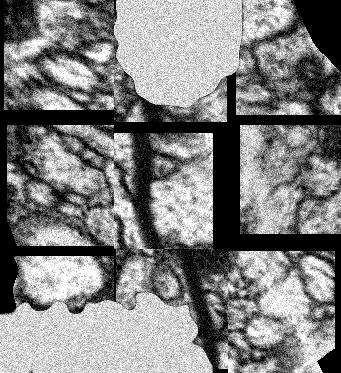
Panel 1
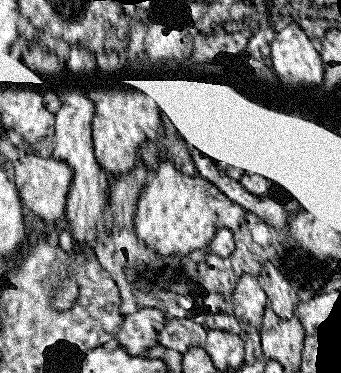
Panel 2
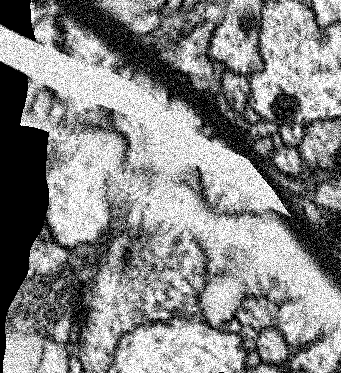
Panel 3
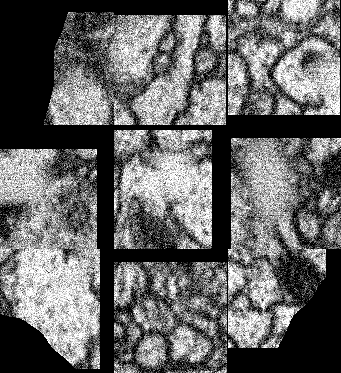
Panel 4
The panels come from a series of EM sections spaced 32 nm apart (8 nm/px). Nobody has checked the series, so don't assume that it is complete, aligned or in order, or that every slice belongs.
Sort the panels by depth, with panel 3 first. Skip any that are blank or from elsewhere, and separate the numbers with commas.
3, 4, 2, 1

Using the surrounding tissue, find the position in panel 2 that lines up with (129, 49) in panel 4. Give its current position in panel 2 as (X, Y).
(17, 108)

